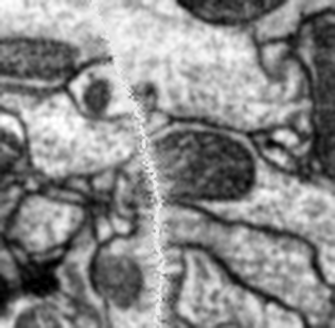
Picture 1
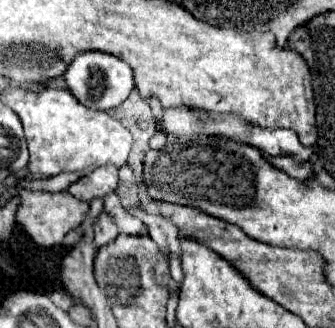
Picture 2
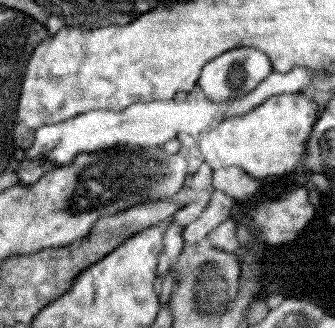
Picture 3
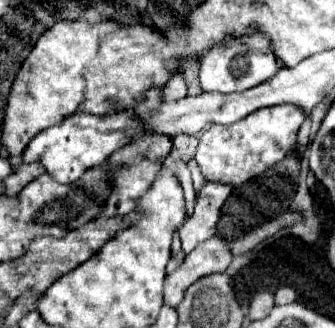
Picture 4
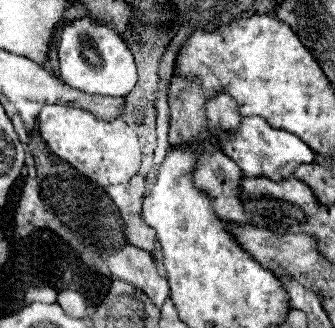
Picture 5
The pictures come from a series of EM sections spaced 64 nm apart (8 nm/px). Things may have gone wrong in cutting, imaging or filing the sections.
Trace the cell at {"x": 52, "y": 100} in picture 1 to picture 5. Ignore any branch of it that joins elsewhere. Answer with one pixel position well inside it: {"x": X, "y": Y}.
{"x": 109, "y": 153}

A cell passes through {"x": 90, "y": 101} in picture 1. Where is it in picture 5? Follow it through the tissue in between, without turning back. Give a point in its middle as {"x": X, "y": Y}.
{"x": 94, "y": 59}

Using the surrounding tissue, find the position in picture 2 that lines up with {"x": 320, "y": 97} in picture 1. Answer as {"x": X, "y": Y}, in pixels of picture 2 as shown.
{"x": 321, "y": 103}

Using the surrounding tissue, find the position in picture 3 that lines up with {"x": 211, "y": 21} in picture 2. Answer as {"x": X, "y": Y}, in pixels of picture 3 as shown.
{"x": 123, "y": 21}

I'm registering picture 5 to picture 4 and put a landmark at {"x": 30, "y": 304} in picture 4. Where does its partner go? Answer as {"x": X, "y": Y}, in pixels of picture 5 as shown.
{"x": 304, "y": 304}

